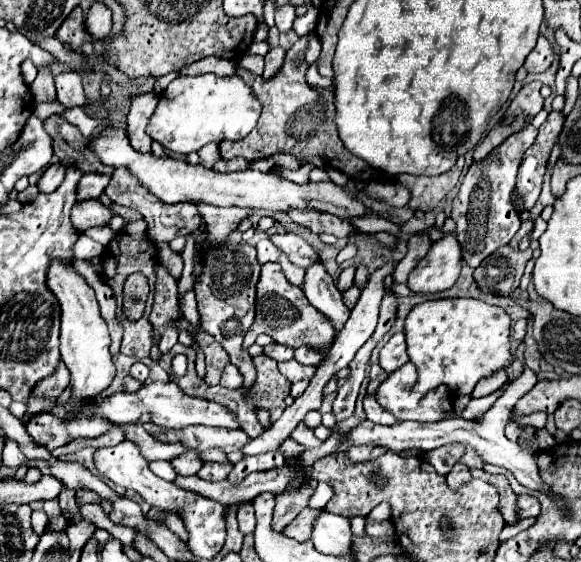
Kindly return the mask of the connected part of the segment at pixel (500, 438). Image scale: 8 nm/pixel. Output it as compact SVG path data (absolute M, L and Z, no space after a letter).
M522 342L514 356L524 367L524 372L520 378L516 378L508 390L500 396L500 400L496 400L496 404L484 414L484 418L480 420L464 420L464 418L448 418L448 420L440 420L440 422L398 422L396 426L376 426L374 422L362 422L360 426L352 428L348 432L348 444L366 444L366 446L386 446L388 450L434 450L438 446L444 446L444 444L464 444L464 446L472 446L476 450L476 454L480 458L484 458L486 462L490 464L496 464L496 466L502 466L506 470L510 470L516 480L524 486L528 486L530 490L544 490L544 482L540 482L540 476L536 476L536 462L532 458L532 454L528 454L528 450L520 448L518 442L512 442L504 436L504 426L506 426L506 420L510 416L510 410L514 408L514 404L528 392L534 388L534 384L538 382L536 374L525 365L524 360L525 345Z

